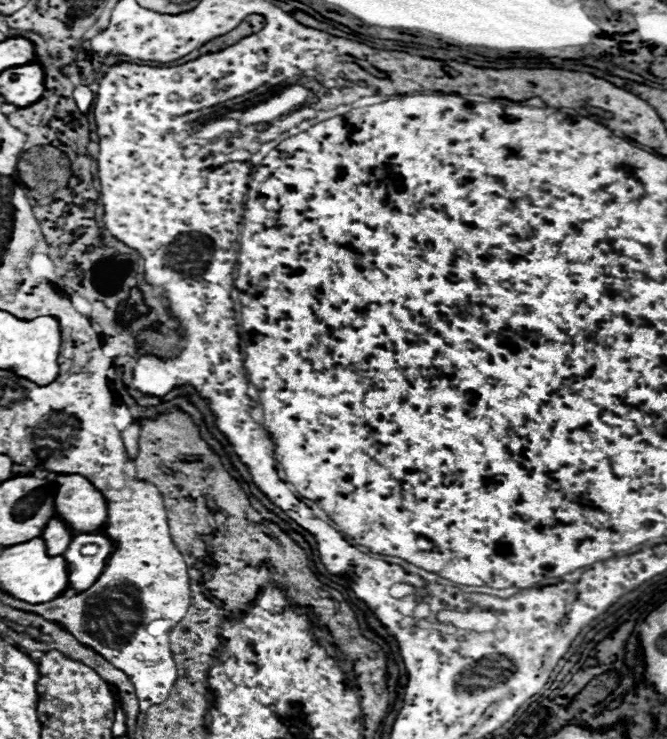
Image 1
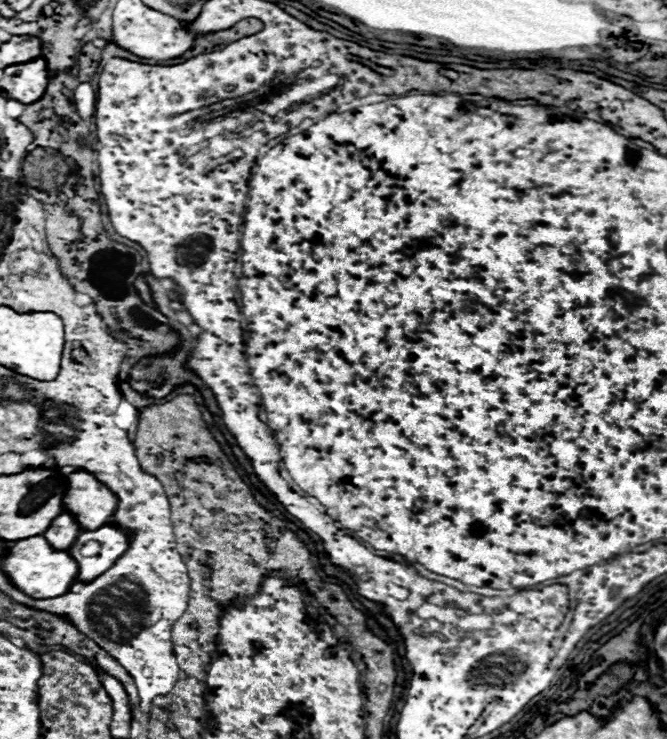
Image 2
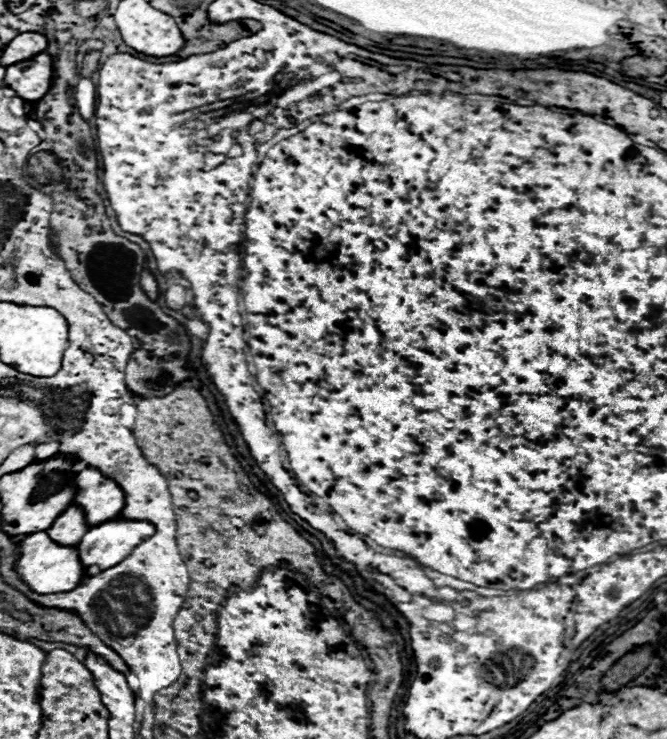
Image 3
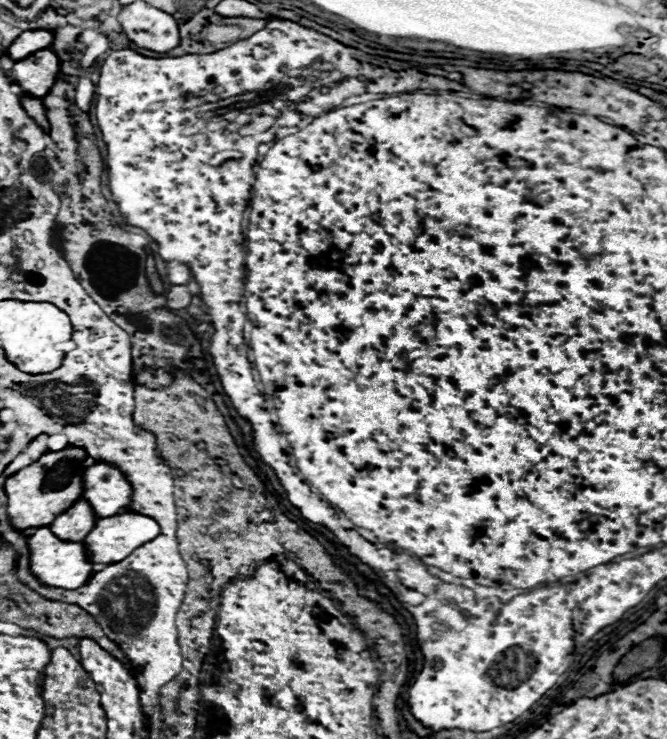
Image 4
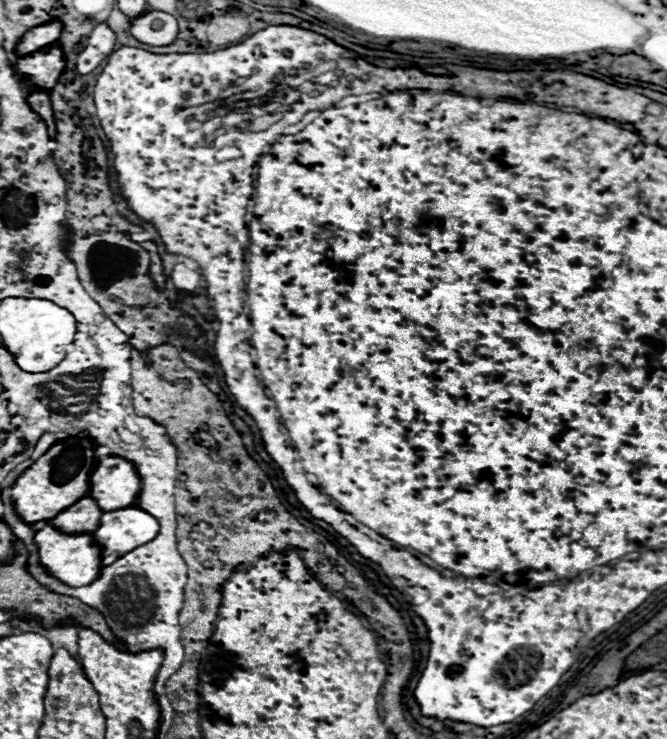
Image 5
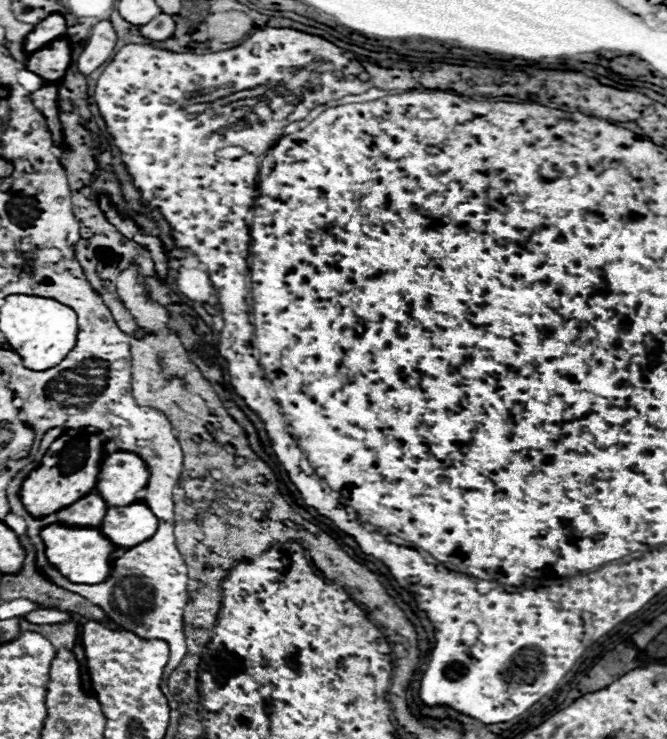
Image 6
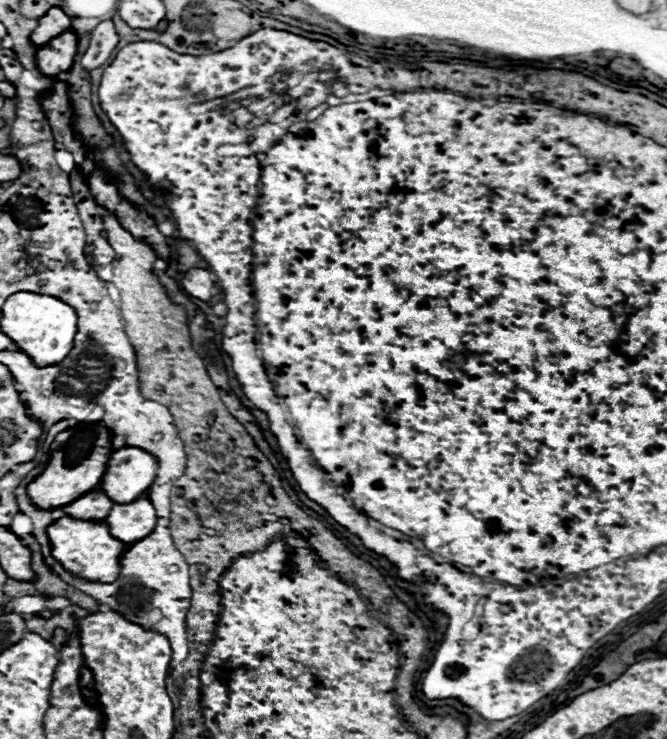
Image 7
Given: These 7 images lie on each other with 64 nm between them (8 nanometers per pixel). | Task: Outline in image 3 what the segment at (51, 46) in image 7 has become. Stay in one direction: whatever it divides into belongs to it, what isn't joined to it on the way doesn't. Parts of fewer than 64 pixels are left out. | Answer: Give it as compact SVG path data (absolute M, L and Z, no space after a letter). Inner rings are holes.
M40 52L24 62L16 62L6 68L4 84L16 90L16 96L28 102L38 102L52 84L52 58Z

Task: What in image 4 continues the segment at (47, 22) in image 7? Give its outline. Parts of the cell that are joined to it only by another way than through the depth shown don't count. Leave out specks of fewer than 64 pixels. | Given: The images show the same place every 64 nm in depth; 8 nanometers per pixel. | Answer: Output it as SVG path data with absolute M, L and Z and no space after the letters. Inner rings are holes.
M26 30L20 34L20 38L16 38L16 42L12 42L12 46L8 48L8 56L12 60L22 60L36 50L48 48L52 40L54 34L50 30Z

